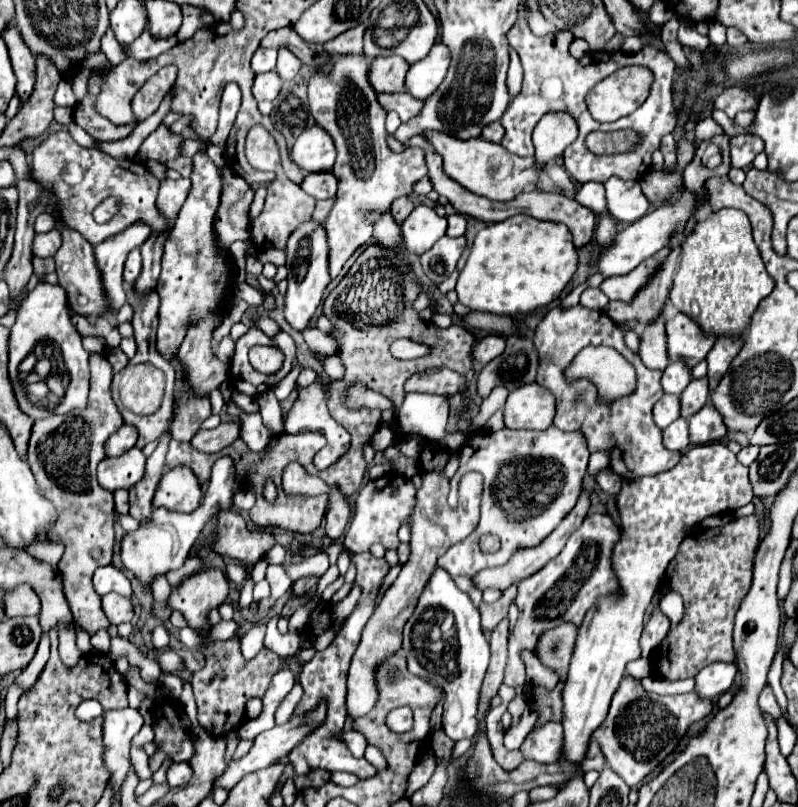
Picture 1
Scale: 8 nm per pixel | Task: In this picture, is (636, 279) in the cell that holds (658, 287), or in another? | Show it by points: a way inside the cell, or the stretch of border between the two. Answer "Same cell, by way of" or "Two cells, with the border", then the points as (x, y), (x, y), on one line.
Two cells, with the border (610, 301), (630, 303), (630, 300), (633, 300), (634, 296), (645, 287), (649, 279), (657, 273), (657, 269), (665, 263), (670, 253), (669, 247)

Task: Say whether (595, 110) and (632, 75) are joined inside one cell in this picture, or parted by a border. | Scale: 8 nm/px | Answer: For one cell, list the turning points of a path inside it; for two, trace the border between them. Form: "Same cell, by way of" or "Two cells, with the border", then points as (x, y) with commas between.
Same cell, by way of (622, 80)

